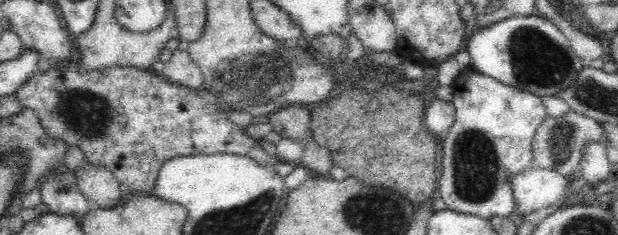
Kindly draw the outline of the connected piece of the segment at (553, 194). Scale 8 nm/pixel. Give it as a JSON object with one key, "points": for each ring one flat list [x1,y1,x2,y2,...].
{"points":[[530,166,511,178,515,210,522,216,560,203,568,193,569,178,552,169]]}

